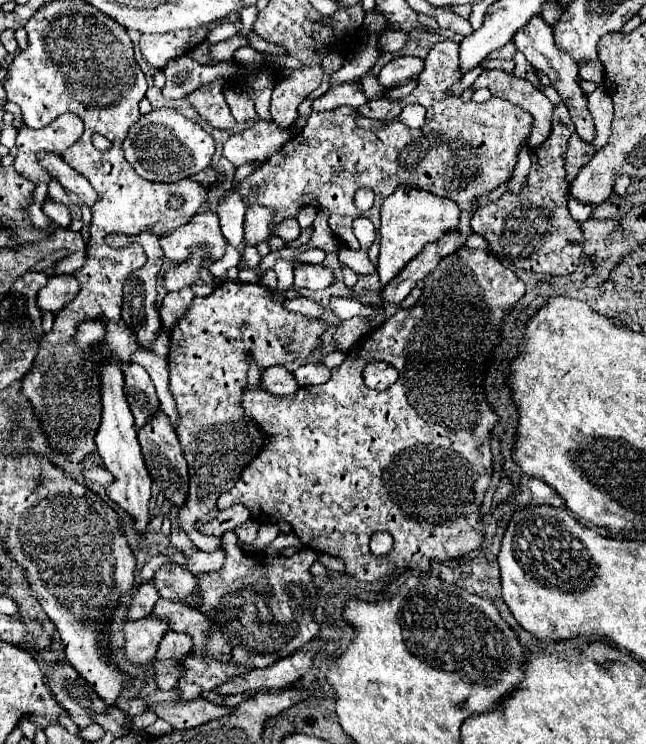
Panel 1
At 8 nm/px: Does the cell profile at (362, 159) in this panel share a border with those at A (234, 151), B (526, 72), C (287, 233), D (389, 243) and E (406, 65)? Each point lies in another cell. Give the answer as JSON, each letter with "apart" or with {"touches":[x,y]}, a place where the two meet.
{"A":{"touches":[280,149]},"B":"apart","C":{"touches":[282,221]},"D":{"touches":[419,189]},"E":{"touches":[423,66]}}

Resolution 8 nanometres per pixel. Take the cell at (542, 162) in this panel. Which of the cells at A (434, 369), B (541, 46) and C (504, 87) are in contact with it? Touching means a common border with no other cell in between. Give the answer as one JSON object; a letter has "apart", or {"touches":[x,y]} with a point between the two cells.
{"A":{"touches":[499,260]},"B":{"touches":[569,115]},"C":{"touches":[550,133]}}

